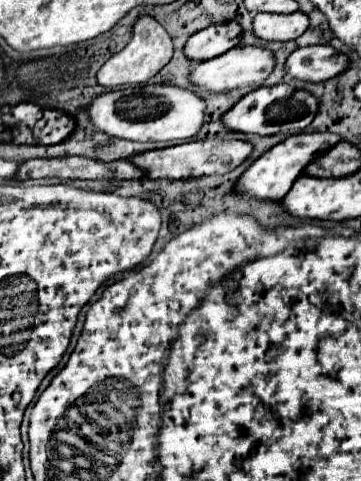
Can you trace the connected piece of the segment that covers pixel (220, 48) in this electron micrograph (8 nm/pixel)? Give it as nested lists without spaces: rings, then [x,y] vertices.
[[[225,21],[193,33],[187,39],[183,51],[191,61],[201,63],[217,55],[223,55],[225,51],[239,45],[239,37],[241,37],[241,27],[235,21]]]

